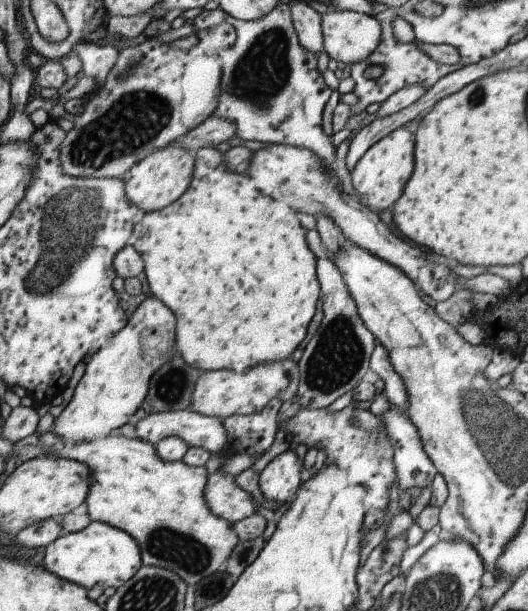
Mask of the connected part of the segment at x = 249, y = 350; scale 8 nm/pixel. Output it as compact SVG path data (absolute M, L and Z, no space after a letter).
M216 147L200 148L197 149L194 153L194 171L192 171L192 179L190 179L190 185L188 185L188 187L184 190L184 193L181 193L180 197L177 197L170 205L166 205L166 207L163 207L162 209L148 211L144 212L142 215L138 215L135 223L133 224L129 242L132 246L132 249L135 249L136 253L139 253L140 257L142 257L143 271L148 283L148 289L150 289L154 299L157 299L160 301L160 303L164 303L168 309L172 309L172 313L174 313L174 317L176 317L176 351L178 351L178 355L182 357L182 361L184 361L184 363L188 363L188 367L192 367L192 369L200 369L203 372L208 372L210 370L228 369L235 371L236 373L240 373L240 371L244 371L244 369L254 367L254 365L260 365L260 363L268 363L268 361L282 361L282 359L289 357L292 351L296 349L296 346L300 345L300 341L304 339L308 324L310 323L312 317L314 317L316 299L319 298L319 285L318 281L316 281L315 271L317 259L308 249L304 237L307 231L301 227L298 218L296 217L297 212L304 213L304 211L292 209L292 201L290 201L290 203L286 203L286 199L272 197L272 195L268 197L268 195L264 195L264 191L256 189L256 185L254 185L254 183L250 181L250 177L248 177L248 167L241 173L235 173L227 170L222 162L224 153L220 153Z

